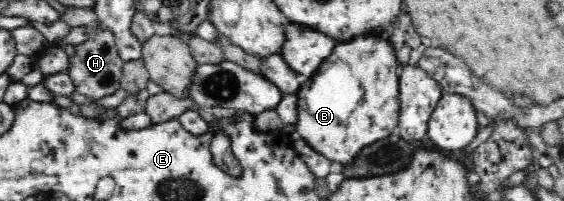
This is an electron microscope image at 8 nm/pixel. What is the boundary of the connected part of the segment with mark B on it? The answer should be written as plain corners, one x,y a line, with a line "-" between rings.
360,37
358,41
350,40
350,45
338,45
334,55
318,69
318,73
301,82
300,91
296,94
298,115
295,125
298,133
314,151
332,163
354,163
360,149
372,145
374,141
386,139
390,129
398,125
401,111
399,77
396,75
398,66
392,47
376,37

